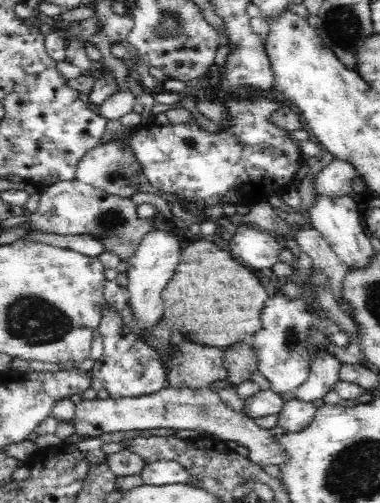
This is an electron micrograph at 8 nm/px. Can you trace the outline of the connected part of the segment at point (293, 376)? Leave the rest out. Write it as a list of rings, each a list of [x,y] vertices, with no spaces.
[[[276,284],[273,297],[266,301],[266,307],[262,311],[262,328],[255,336],[248,340],[258,356],[257,369],[268,379],[270,390],[274,393],[286,393],[295,391],[300,387],[308,373],[310,373],[310,357],[312,351],[308,350],[307,337],[311,327],[322,332],[331,343],[337,347],[348,347],[348,335],[340,328],[340,325],[324,313],[324,307],[314,309],[312,300],[307,294],[288,298],[280,292],[280,285]]]

